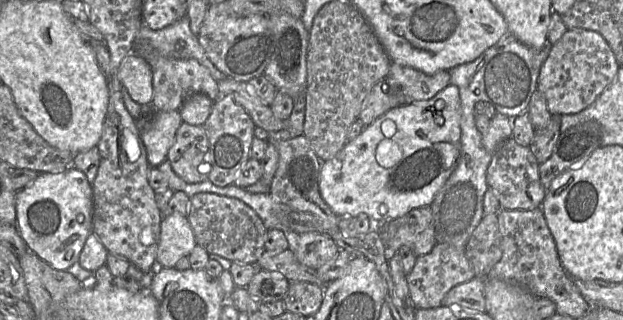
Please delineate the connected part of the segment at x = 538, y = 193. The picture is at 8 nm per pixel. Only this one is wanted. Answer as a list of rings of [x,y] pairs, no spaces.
[[[512,137],[504,141],[492,154],[486,181],[497,196],[501,209],[531,210],[541,207],[547,189],[540,181],[539,165],[529,146],[519,145]]]

